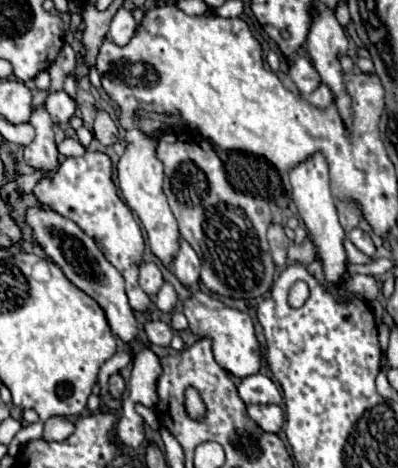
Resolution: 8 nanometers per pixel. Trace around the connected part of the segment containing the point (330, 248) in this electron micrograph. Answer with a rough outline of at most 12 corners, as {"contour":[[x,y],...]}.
{"contour":[[320,151],[292,167],[298,215],[326,279],[346,271],[346,233]]}

